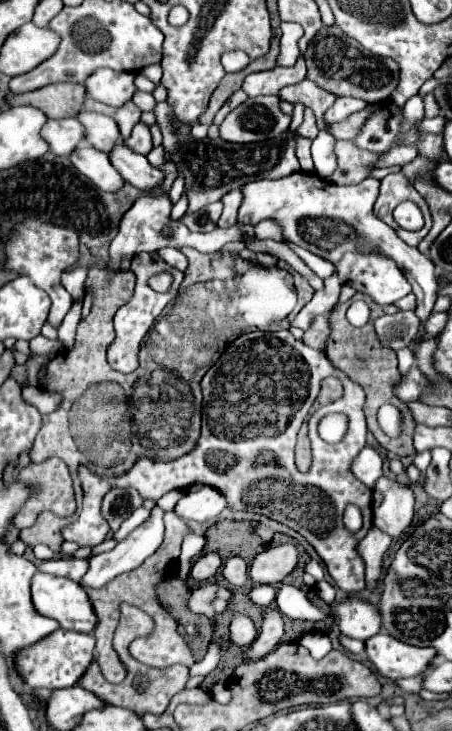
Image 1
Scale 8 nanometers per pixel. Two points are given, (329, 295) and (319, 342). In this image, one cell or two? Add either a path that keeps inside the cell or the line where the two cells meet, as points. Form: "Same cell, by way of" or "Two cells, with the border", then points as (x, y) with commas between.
Two cells, with the border (305, 331), (309, 329), (309, 326), (312, 324), (312, 321), (314, 321), (314, 319), (316, 319), (318, 315), (328, 315)

